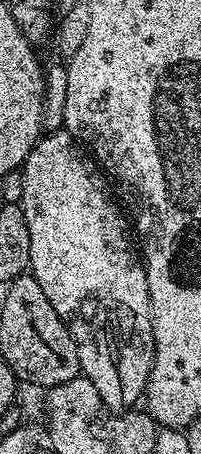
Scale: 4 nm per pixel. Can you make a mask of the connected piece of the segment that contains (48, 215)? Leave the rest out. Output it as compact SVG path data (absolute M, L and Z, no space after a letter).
M58 129L50 133L42 134L37 140L37 144L31 149L31 153L25 158L23 170L21 171L23 181L23 195L20 207L25 211L27 227L31 235L30 263L28 270L31 272L33 279L39 281L39 289L43 289L43 297L51 301L51 309L59 313L59 317L64 323L68 323L69 332L73 335L73 340L79 353L81 362L81 374L99 389L99 397L109 410L114 413L124 412L132 408L133 403L142 398L145 394L145 386L149 380L149 374L155 361L155 337L153 336L153 314L151 313L151 301L149 300L149 290L147 289L147 273L145 272L144 262L139 258L135 250L135 243L129 240L129 231L125 228L125 219L121 216L121 211L117 208L117 203L113 200L113 195L109 192L111 188L110 180L104 171L101 170L96 159L78 140L74 139L68 131Z

